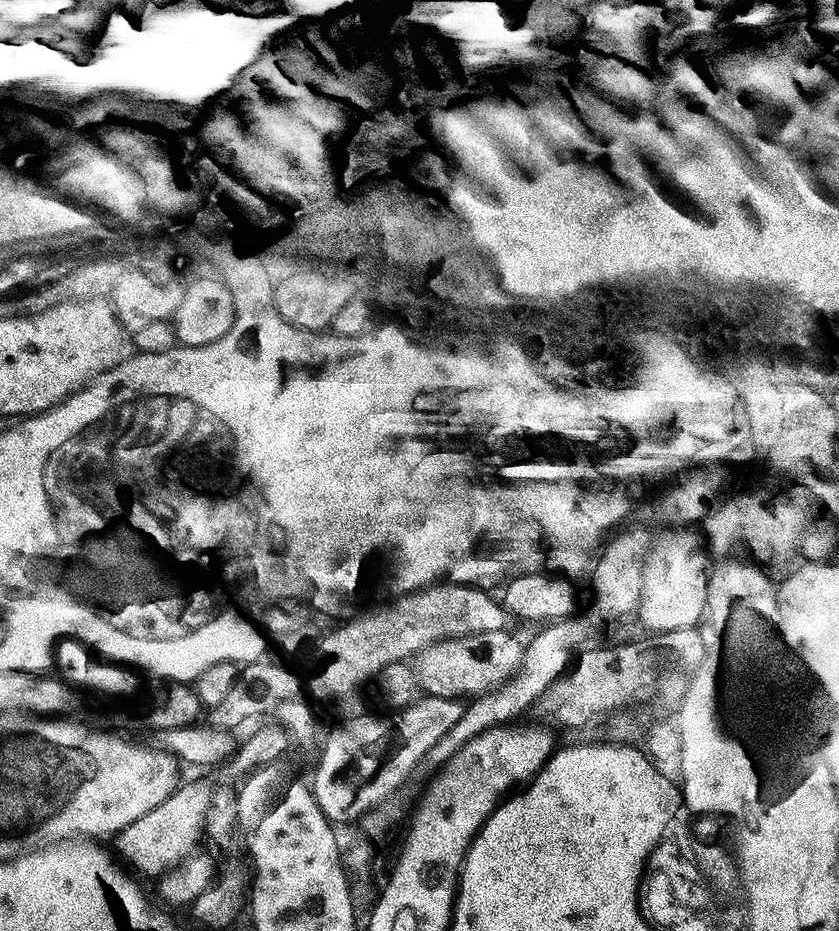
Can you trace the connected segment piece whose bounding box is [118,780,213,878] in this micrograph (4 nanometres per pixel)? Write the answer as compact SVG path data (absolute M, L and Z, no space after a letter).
M204 780L181 783L176 792L170 794L166 802L162 802L162 806L154 806L150 814L138 818L119 833L120 852L137 868L137 873L145 872L148 876L159 878L179 866L194 852L196 839L200 831L203 833L206 828L204 819L210 810L212 787L211 783Z

